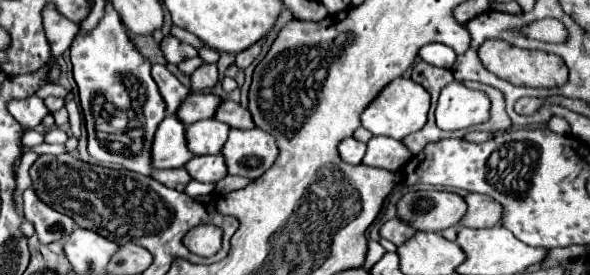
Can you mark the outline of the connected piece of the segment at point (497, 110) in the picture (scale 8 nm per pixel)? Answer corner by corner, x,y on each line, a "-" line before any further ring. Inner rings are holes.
466,81
464,85
470,89
487,93
487,97
491,99
491,117
483,125
475,125
473,129
479,129
479,131
501,131
501,129
509,129
511,127
511,119
505,113
505,99
503,99
501,91
474,81

